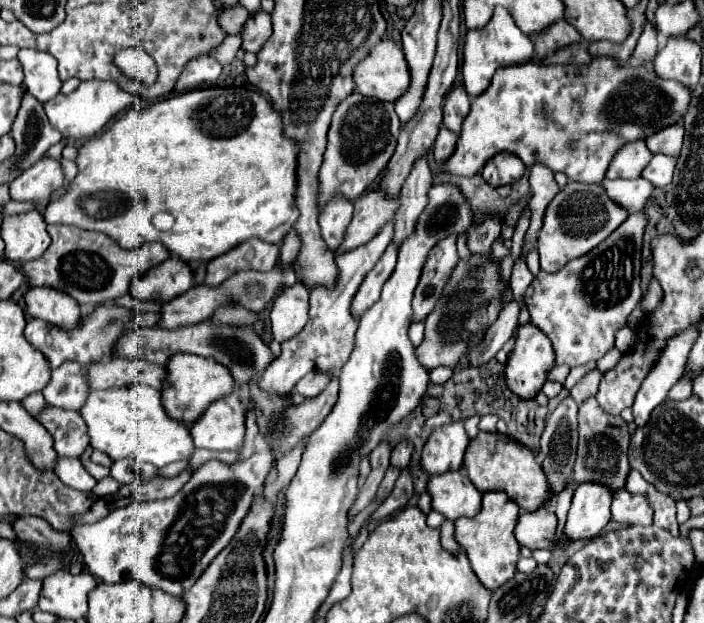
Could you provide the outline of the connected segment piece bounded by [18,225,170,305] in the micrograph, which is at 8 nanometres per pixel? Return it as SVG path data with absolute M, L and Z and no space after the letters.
M48 225L46 231L52 237L50 247L38 259L18 263L18 267L28 277L30 285L60 289L74 297L78 305L96 305L100 301L114 301L126 295L134 277L144 275L148 269L170 257L162 243L144 243L142 247L128 251L104 233L84 231L74 225Z

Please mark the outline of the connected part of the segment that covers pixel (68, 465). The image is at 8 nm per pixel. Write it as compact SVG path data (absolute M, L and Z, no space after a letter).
M58 459L56 463L56 475L70 487L76 487L80 491L92 491L96 485L96 479L86 473L82 463L78 459Z

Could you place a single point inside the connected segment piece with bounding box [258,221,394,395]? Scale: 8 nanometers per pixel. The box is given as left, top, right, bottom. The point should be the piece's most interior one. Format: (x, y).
(325, 344)

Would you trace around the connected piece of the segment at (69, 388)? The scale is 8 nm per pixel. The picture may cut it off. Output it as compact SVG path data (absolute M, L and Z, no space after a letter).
M64 363L60 369L52 371L48 387L42 391L44 399L52 407L78 411L88 395L88 383L84 377L84 367L80 363Z

